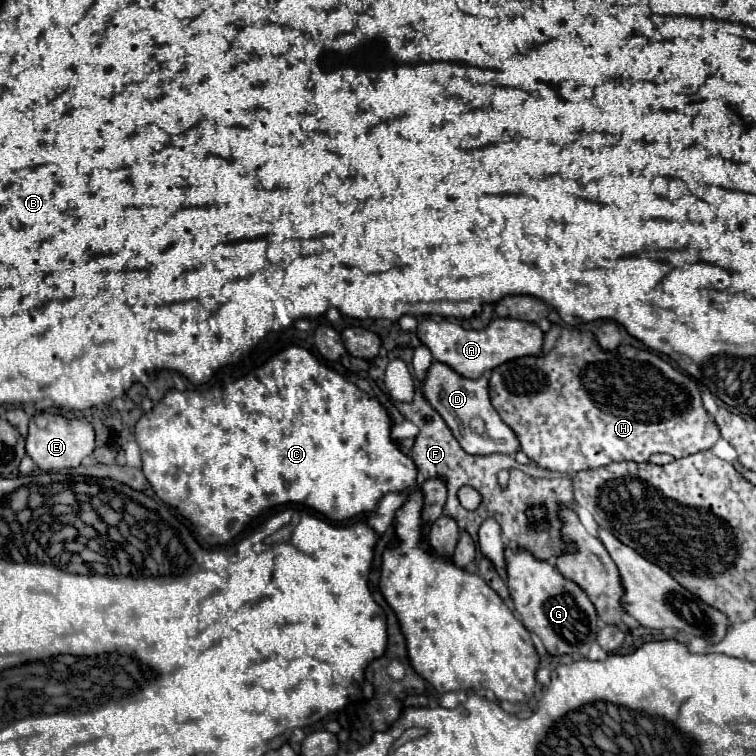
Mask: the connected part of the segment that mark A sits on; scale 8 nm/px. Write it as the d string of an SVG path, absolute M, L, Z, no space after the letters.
M423 318L417 336L431 350L435 360L453 366L453 370L465 378L479 378L483 372L491 372L495 366L507 360L541 354L545 334L539 324L513 318L493 318L483 330L467 330L449 318Z

